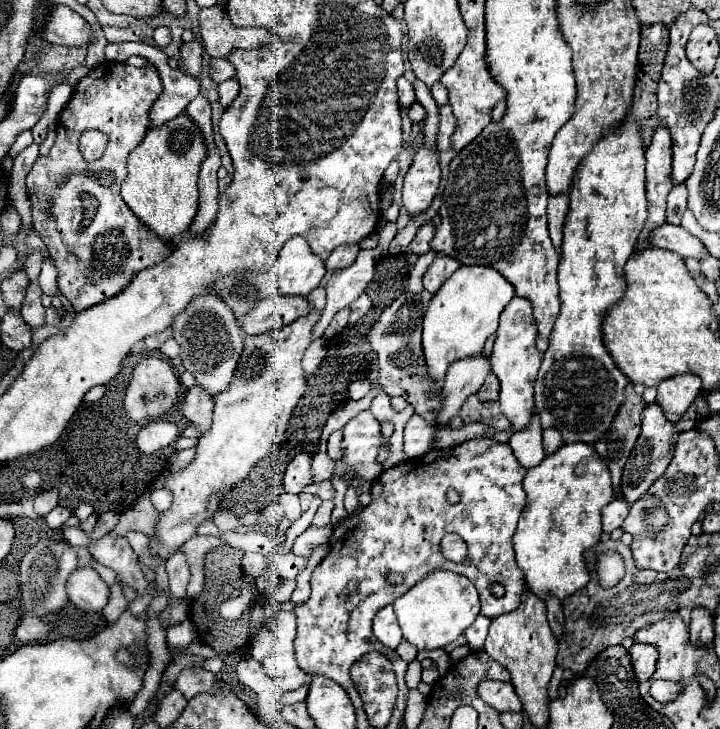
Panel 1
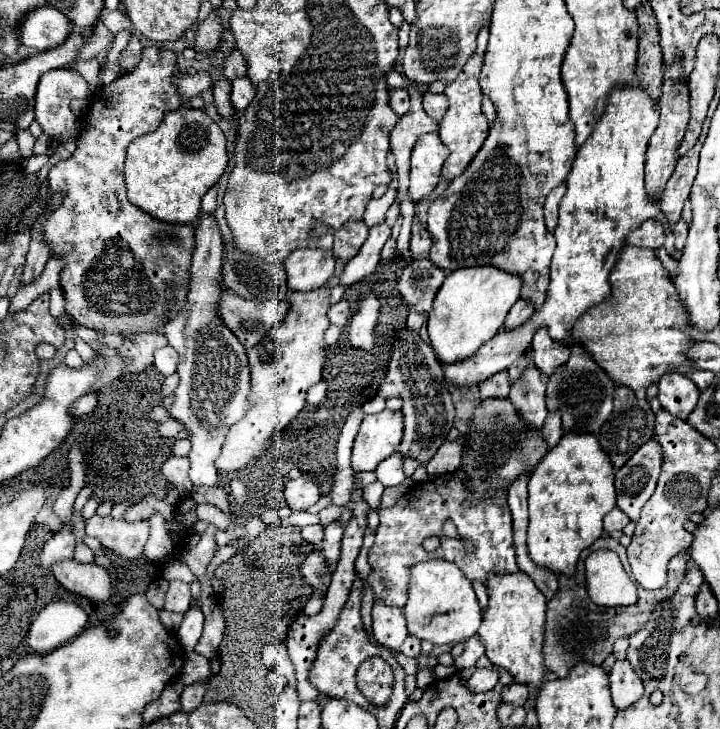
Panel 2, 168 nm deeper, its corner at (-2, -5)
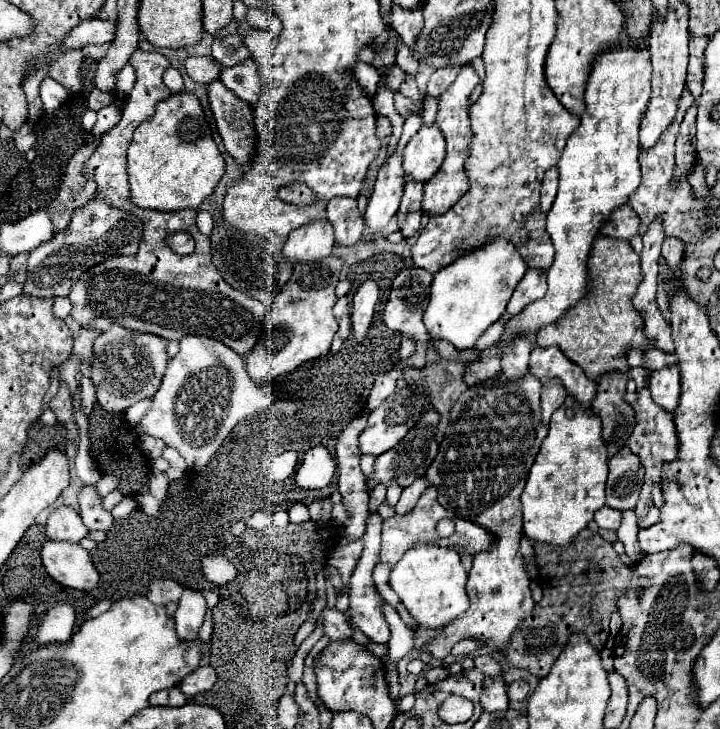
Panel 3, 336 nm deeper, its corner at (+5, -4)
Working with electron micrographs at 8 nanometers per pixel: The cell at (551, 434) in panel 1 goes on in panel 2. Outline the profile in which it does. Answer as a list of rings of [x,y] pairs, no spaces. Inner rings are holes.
[[[548,414],[546,422],[542,426],[542,436],[548,442],[548,448],[554,448],[558,440],[562,438],[562,426],[560,426],[560,414]]]

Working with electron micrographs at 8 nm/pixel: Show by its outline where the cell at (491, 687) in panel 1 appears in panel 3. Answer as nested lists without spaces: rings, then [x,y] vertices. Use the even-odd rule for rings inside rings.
[[[517,679],[507,685],[507,697],[509,701],[523,701],[529,695],[529,683],[523,679]]]

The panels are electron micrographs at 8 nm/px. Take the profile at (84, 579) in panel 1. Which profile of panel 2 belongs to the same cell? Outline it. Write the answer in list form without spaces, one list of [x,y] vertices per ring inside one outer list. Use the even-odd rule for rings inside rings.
[[[64,560],[56,562],[52,566],[52,572],[66,590],[78,596],[90,598],[94,602],[104,602],[110,598],[110,576],[102,566],[94,562],[82,564],[76,560]]]

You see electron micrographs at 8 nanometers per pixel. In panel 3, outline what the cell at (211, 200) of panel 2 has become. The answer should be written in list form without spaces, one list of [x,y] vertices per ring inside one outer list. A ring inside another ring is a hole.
[[[199,211],[199,215],[197,215],[197,227],[199,227],[199,231],[203,235],[211,235],[211,231],[213,231],[213,217],[211,217],[209,211]]]

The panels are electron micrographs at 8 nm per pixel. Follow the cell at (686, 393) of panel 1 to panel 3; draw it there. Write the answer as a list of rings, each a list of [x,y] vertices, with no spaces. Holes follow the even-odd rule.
[[[665,367],[661,371],[653,371],[649,379],[649,391],[657,405],[665,411],[673,413],[679,405],[681,397],[681,371],[679,367]]]

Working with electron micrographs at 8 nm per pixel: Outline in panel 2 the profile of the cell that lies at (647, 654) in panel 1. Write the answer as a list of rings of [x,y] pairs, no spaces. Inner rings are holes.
[[[616,660],[610,672],[610,688],[612,688],[614,706],[618,710],[626,710],[634,702],[638,702],[644,692],[642,680],[626,660]]]

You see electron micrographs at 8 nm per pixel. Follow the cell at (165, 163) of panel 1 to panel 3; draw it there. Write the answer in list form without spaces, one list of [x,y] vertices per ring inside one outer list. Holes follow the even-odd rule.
[[[177,93],[165,101],[157,103],[157,111],[151,119],[143,121],[133,131],[133,141],[127,149],[127,175],[131,201],[143,209],[155,211],[181,211],[181,209],[197,209],[217,187],[219,179],[225,173],[225,159],[219,147],[211,137],[211,129],[199,101],[191,93]]]

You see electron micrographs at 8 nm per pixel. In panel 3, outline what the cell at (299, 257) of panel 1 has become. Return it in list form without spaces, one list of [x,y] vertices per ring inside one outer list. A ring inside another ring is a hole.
[[[311,221],[309,225],[303,225],[301,229],[295,229],[285,247],[283,257],[289,265],[313,265],[331,255],[333,249],[333,227],[325,221]]]

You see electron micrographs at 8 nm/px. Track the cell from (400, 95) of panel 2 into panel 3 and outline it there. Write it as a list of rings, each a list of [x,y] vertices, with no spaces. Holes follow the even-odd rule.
[[[397,91],[397,93],[395,93],[395,109],[397,109],[397,113],[399,113],[399,115],[407,117],[407,115],[409,115],[409,113],[413,113],[413,111],[421,113],[423,105],[421,105],[421,103],[413,103],[409,97],[403,97],[403,95]]]

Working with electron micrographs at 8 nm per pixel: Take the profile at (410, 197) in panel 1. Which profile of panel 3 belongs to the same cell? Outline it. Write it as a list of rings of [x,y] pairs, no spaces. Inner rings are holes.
[[[437,125],[421,127],[405,145],[403,169],[413,181],[429,181],[445,159],[445,139]]]

